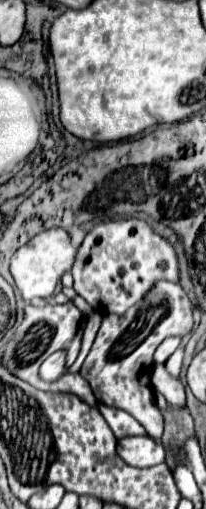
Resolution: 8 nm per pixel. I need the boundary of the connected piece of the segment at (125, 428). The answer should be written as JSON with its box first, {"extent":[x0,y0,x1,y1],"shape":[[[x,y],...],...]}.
{"extent":[99,406,149,438],"shape":[[[101,406],[99,410],[101,410],[103,418],[107,420],[107,424],[111,426],[111,430],[113,430],[113,434],[117,438],[125,438],[125,436],[149,436],[145,432],[145,428],[133,416],[129,416],[127,412],[117,410],[117,408],[107,408],[107,406]]]}

